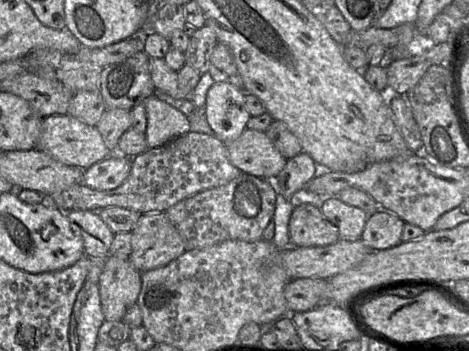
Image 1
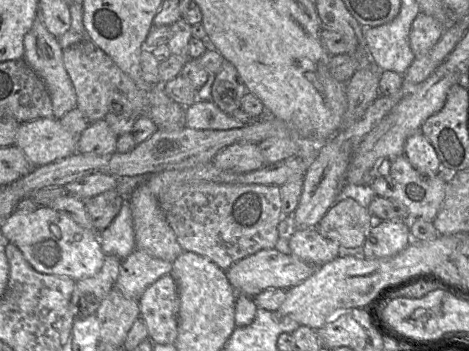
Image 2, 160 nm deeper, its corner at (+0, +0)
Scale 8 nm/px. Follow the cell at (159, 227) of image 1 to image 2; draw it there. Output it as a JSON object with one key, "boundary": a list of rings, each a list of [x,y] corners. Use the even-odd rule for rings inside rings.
{"boundary":[[[135,248],[122,261],[115,288],[128,298],[139,300],[143,292],[164,275],[169,275],[172,262],[155,258]]]}

